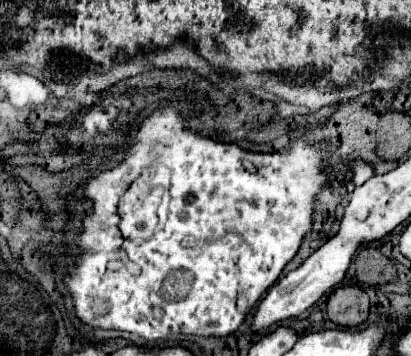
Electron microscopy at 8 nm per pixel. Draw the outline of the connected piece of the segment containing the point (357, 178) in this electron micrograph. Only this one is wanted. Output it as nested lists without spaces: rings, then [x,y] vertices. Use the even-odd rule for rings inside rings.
[[[356,161],[356,163],[352,163],[352,183],[354,185],[358,185],[358,183],[362,183],[362,181],[366,181],[368,177],[372,177],[372,167],[370,165],[366,165],[366,163],[360,163],[360,161]]]

